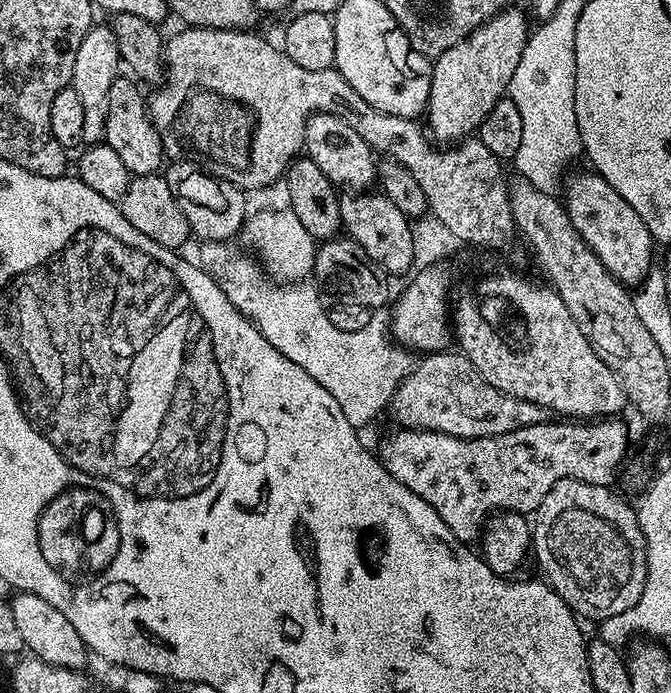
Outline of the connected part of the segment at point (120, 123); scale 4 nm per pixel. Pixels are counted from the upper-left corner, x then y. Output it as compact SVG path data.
M124 74L117 76L114 86L110 86L110 110L106 110L103 143L117 152L119 160L126 165L126 170L132 176L155 176L161 171L166 157L162 140L158 138L158 130L148 116L145 93L140 93L139 87L141 85L135 79Z

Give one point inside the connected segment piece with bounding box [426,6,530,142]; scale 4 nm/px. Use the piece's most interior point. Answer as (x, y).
(466, 80)

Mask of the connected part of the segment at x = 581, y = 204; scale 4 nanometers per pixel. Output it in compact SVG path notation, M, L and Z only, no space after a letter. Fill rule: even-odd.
M594 170L576 172L569 175L568 189L562 195L564 209L568 212L574 230L578 230L585 240L591 243L594 254L606 266L609 274L616 277L625 286L643 285L648 279L649 272L653 271L652 247L654 241L650 230L646 230L646 222L638 218L634 206L606 182Z

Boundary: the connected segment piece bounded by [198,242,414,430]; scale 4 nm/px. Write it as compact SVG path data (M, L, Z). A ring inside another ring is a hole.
M204 242L199 245L199 263L208 275L213 276L216 284L230 298L230 302L240 313L248 317L260 333L290 362L302 366L314 382L326 386L330 394L334 394L334 402L342 406L342 414L346 414L346 422L350 422L353 428L363 429L363 424L368 424L380 411L385 411L389 405L391 396L396 392L396 387L400 385L412 371L414 367L414 356L411 351L405 350L395 343L390 335L390 324L384 320L380 314L376 314L373 320L365 322L361 328L356 328L353 332L347 332L344 328L339 328L326 313L320 309L320 300L316 297L314 289L308 282L278 282L274 287L268 288L264 284L265 275L260 266L253 259L244 258L243 254L228 242Z

